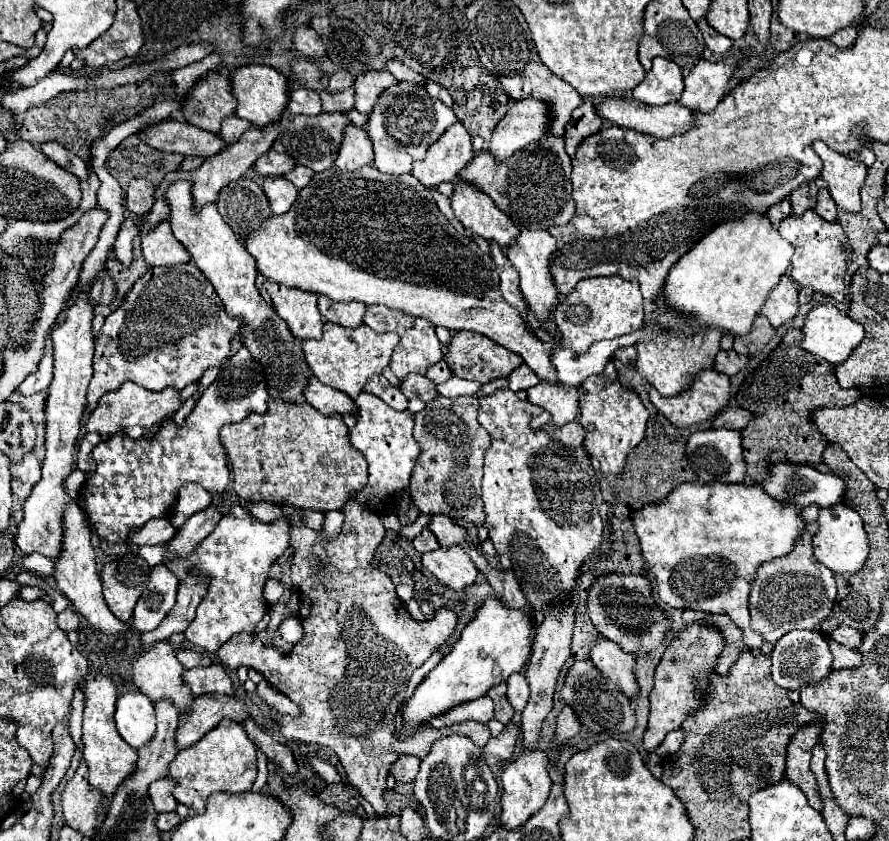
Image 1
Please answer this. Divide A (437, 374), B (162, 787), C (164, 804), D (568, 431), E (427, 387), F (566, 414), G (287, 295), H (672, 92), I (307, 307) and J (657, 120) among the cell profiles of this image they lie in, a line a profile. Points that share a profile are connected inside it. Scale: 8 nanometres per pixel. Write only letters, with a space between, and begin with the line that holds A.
A
B C
D
E
F
G I
H
J

